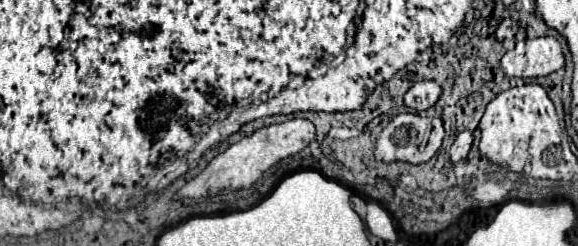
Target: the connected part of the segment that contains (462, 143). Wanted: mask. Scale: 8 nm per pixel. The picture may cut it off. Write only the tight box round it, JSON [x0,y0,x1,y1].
[449,131,473,163]

